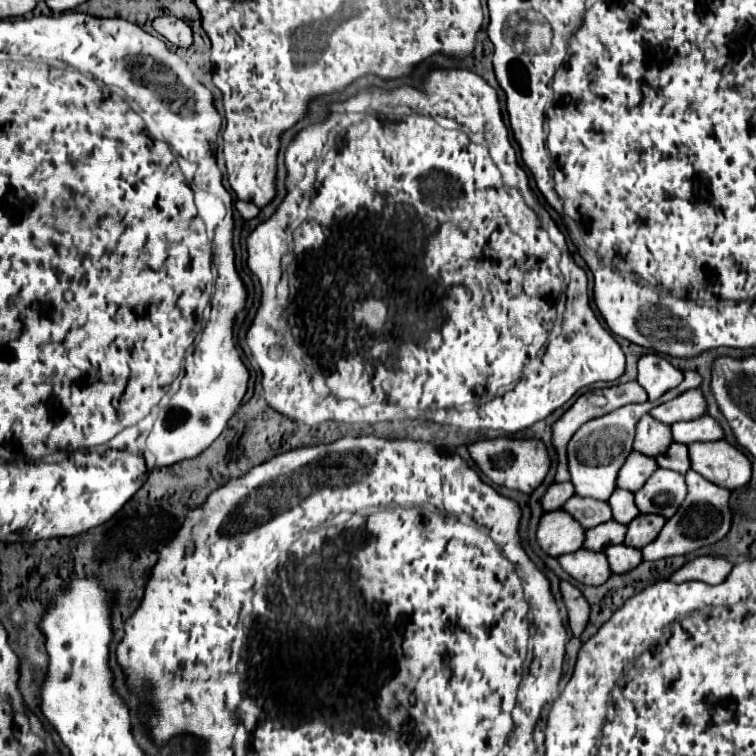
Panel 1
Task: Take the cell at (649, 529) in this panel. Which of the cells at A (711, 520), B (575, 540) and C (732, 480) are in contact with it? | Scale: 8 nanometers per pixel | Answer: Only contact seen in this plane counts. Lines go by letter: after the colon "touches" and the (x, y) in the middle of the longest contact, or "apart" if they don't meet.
A: touches (655, 536)
B: apart
C: apart

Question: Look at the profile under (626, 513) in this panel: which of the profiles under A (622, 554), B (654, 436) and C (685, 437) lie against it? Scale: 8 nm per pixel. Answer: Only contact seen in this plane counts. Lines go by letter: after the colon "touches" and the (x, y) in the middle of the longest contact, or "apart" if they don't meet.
A: apart
B: apart
C: apart

